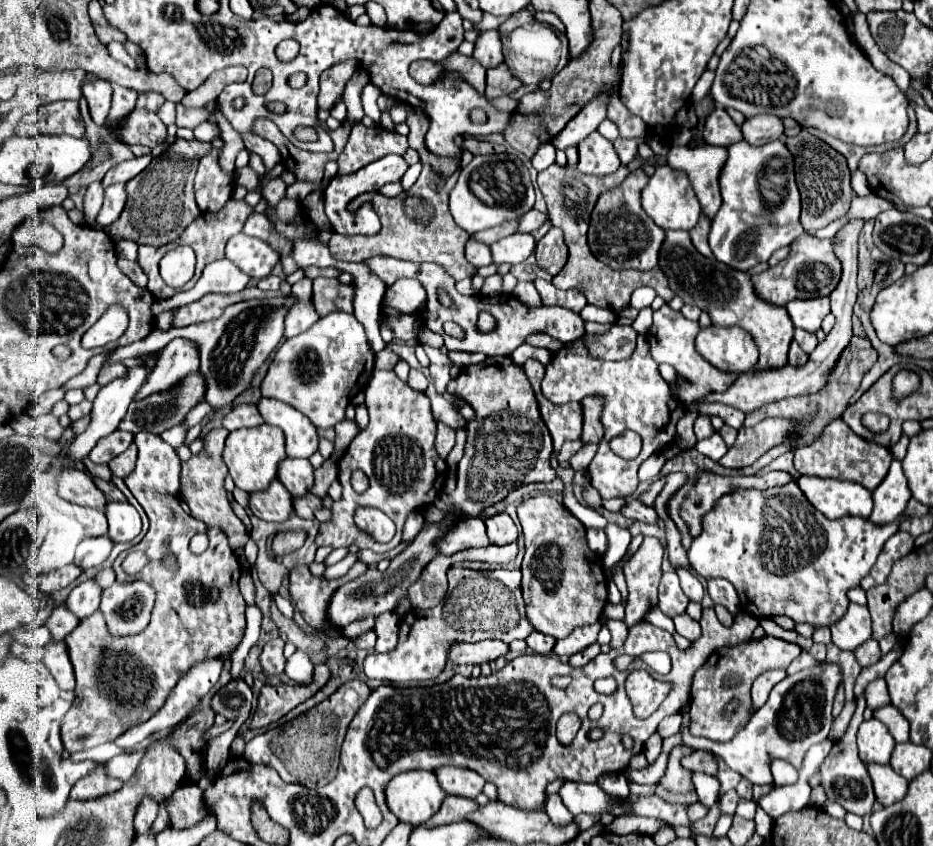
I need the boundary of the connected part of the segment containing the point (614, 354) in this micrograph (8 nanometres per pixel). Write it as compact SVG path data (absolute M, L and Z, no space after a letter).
M612 325L610 331L602 335L584 333L588 351L592 357L602 361L622 361L628 359L636 347L636 331L630 325Z

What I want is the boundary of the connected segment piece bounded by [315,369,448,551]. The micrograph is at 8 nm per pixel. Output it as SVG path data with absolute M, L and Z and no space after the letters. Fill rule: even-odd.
M374 371L368 387L364 389L366 409L370 415L368 427L354 437L350 447L338 459L338 481L342 485L340 501L332 503L332 517L320 523L315 544L318 547L330 545L333 549L356 545L374 551L384 551L384 545L376 543L368 533L354 525L356 507L368 505L384 511L396 525L396 535L386 543L386 551L394 549L402 541L402 525L412 511L428 507L446 481L448 465L440 461L434 449L436 419L430 409L430 399L424 393L410 389L408 383L400 381L394 371ZM360 469L366 473L370 487L364 493L356 493L350 485L350 475Z

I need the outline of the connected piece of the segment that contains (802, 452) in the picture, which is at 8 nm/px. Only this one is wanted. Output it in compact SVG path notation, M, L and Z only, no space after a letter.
M836 419L826 425L824 433L820 433L820 437L812 445L804 445L794 451L794 467L800 475L856 481L868 491L874 491L882 483L890 469L890 461L892 453L886 447L864 441L842 419Z

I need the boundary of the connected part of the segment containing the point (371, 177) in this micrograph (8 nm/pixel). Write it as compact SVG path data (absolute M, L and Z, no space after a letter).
M388 155L388 157L382 157L380 161L372 161L368 163L366 167L358 169L356 173L352 175L336 175L328 187L324 189L324 211L326 211L326 217L334 229L334 233L340 233L340 235L376 235L380 231L380 219L376 215L375 210L369 203L369 213L362 207L356 211L358 215L352 215L348 213L346 205L358 197L360 193L368 193L368 191L378 191L382 185L386 183L399 182L402 179L402 175L406 173L408 169L408 163L404 161L404 157L398 157L398 155Z

